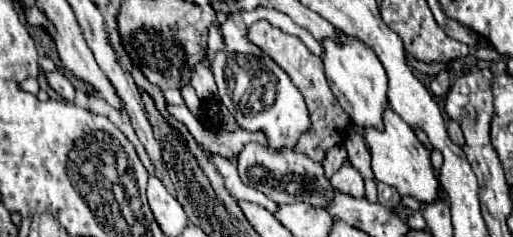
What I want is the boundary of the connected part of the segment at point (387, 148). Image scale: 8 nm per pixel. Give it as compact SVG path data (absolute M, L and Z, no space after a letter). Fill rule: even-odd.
M391 109L383 113L385 131L365 129L365 143L371 149L375 179L397 189L401 197L413 197L419 203L433 203L443 197L439 171L431 165L431 151L417 139L413 129Z

